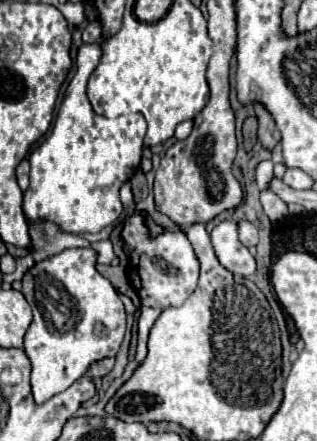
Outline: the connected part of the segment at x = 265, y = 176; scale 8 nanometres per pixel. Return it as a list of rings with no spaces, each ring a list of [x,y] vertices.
[[[261,162],[257,166],[257,186],[259,190],[269,190],[269,182],[273,180],[273,162]]]

